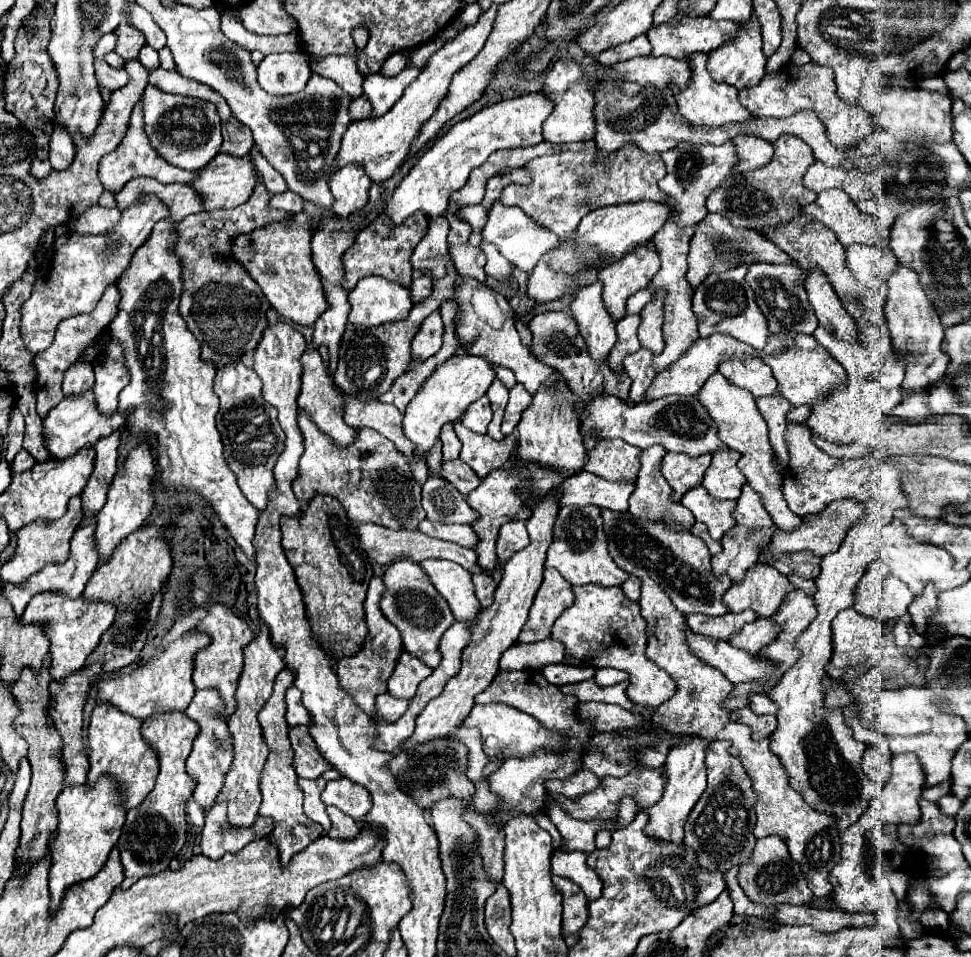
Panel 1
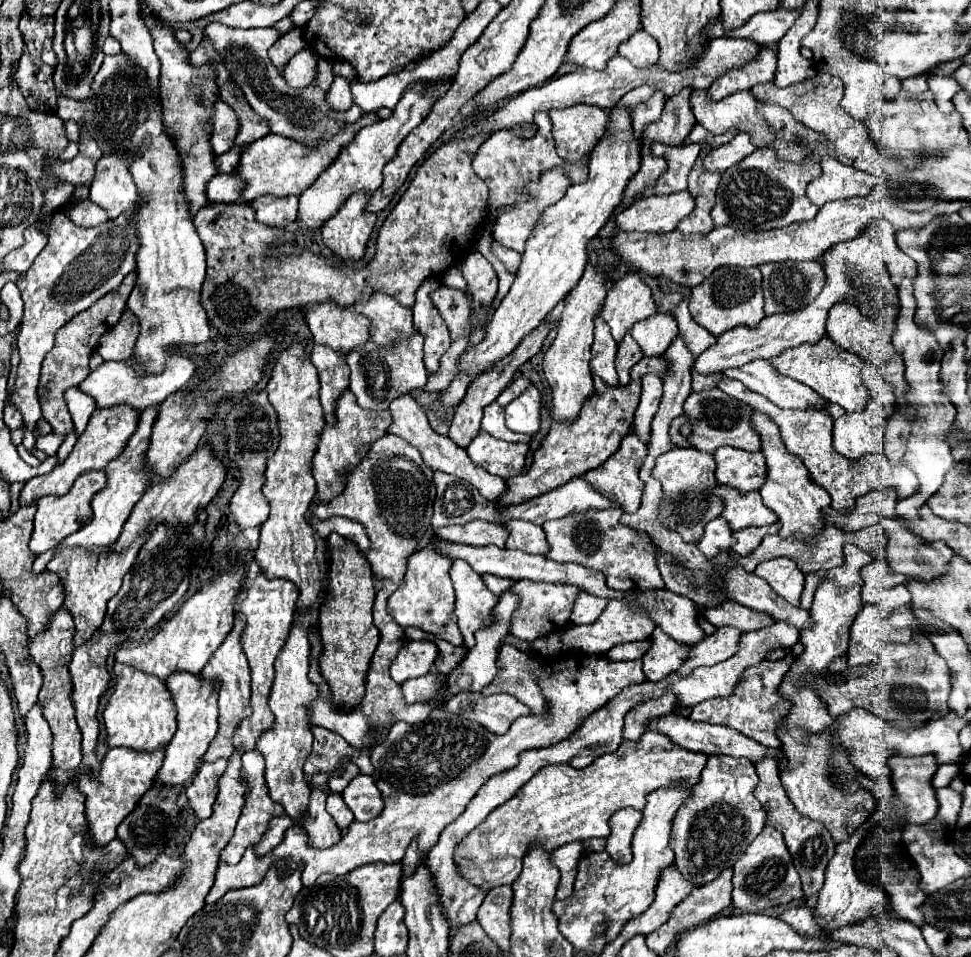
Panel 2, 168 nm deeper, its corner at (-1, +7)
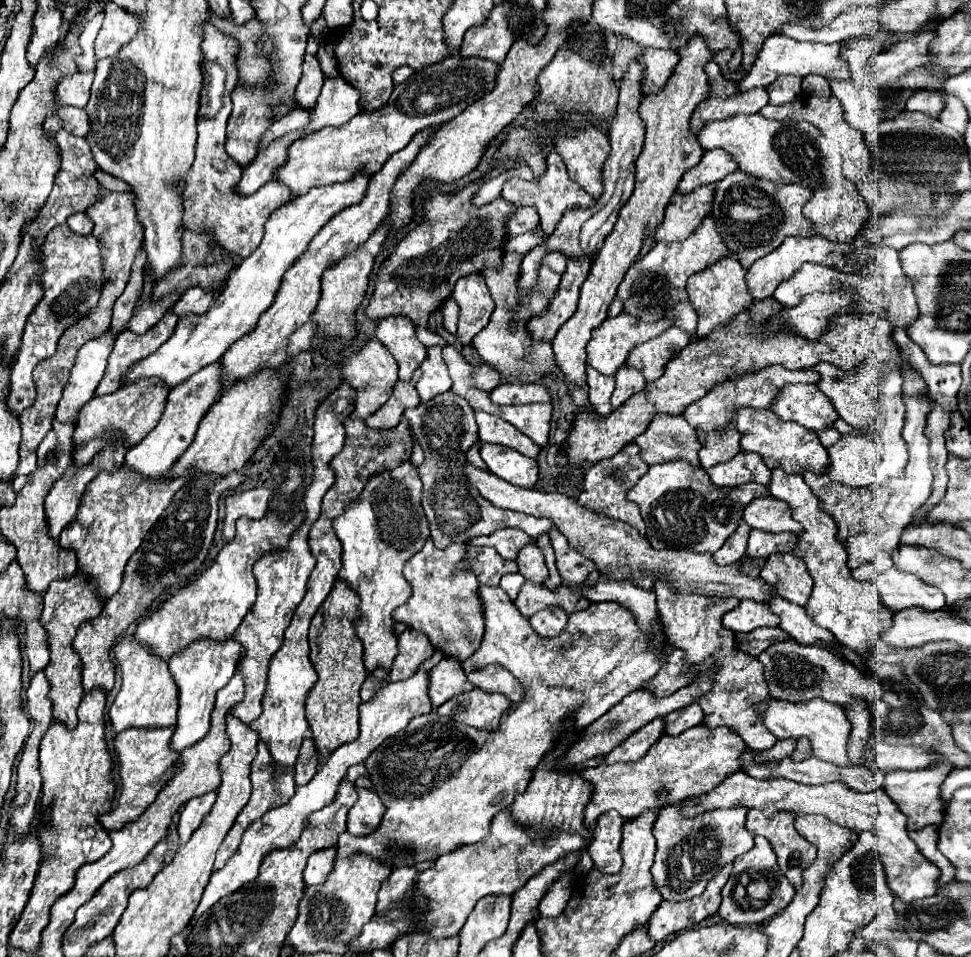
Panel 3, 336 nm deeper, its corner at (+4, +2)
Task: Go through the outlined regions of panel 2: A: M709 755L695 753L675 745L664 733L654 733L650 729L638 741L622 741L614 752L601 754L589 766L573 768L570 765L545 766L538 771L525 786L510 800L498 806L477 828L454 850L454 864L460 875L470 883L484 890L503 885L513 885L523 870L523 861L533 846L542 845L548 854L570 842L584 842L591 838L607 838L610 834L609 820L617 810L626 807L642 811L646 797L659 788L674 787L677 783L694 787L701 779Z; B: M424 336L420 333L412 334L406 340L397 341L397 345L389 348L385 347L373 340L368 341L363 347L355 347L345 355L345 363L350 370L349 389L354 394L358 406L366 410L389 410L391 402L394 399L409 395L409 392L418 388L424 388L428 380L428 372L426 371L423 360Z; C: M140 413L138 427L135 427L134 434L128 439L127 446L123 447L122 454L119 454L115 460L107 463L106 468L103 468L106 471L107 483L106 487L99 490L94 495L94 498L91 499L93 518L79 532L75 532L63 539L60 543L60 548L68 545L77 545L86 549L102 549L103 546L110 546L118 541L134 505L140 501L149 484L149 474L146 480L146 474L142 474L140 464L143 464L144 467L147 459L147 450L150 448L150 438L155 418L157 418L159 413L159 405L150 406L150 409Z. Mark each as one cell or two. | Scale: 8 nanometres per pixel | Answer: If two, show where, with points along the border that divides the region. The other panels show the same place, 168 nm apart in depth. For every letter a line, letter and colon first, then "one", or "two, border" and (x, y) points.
A: one
B: one
C: one

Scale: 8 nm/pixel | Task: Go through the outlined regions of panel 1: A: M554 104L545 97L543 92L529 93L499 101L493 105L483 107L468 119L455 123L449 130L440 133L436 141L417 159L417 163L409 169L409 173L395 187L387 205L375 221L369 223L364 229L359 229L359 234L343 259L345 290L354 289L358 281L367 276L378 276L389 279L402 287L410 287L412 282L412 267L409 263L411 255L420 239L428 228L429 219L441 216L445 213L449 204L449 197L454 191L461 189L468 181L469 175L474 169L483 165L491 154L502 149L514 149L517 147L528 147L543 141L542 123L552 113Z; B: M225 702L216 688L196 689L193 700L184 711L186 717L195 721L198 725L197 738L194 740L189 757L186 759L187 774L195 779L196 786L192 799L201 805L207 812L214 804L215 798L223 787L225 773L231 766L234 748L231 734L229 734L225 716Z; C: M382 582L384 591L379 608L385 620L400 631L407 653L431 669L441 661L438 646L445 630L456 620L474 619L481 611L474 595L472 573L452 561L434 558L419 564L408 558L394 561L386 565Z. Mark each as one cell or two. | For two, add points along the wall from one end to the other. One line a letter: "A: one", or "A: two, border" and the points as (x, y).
A: two, border (380, 216), (382, 215), (393, 224), (400, 224), (415, 211), (421, 211), (429, 218)
B: one
C: two, border (419, 564), (418, 566), (432, 586), (444, 598), (455, 620)

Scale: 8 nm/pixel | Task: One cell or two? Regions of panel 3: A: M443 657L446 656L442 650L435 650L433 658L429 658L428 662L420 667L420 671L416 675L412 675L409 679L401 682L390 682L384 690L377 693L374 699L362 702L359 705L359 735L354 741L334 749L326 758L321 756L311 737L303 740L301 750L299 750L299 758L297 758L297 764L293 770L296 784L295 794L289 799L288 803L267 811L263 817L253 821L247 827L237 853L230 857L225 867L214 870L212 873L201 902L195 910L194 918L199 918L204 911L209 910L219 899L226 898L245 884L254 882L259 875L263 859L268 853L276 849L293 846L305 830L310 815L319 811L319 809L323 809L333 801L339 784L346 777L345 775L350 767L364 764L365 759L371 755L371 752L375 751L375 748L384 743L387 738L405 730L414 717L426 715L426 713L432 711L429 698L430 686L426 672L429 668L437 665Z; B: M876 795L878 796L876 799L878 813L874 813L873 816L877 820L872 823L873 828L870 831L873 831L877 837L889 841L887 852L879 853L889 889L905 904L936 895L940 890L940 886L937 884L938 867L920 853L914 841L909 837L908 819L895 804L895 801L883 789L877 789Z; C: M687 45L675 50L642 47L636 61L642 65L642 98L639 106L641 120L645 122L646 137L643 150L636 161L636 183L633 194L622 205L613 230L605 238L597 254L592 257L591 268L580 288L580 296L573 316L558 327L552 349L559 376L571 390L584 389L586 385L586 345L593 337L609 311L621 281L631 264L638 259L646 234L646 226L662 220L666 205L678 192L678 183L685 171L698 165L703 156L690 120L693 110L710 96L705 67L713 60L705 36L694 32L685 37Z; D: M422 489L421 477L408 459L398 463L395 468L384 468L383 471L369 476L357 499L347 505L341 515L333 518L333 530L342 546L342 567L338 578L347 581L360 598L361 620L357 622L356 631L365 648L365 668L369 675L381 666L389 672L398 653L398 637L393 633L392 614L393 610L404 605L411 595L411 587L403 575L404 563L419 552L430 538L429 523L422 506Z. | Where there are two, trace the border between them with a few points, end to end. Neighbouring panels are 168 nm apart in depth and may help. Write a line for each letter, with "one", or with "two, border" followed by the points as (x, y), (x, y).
A: two, border (324, 758), (313, 776), (304, 784), (296, 786)
B: one
C: two, border (675, 50), (674, 53), (677, 61), (669, 76), (656, 91), (650, 91), (643, 95)
D: one

